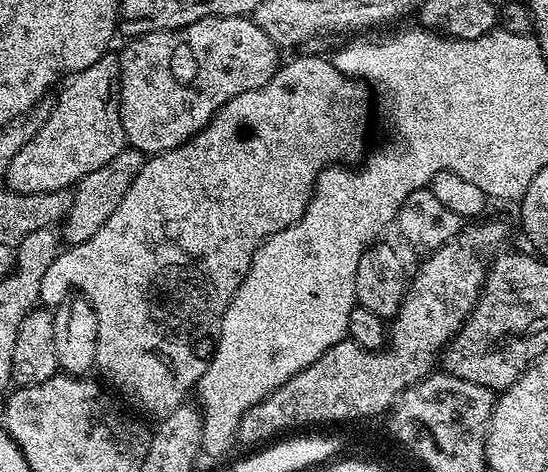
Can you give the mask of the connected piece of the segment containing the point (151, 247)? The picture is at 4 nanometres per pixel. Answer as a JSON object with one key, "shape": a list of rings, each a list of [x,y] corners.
{"shape":[[[319,54],[302,55],[288,64],[286,61],[273,74],[273,78],[265,82],[265,86],[257,90],[245,90],[245,94],[237,94],[237,98],[225,102],[225,106],[217,110],[215,117],[196,136],[181,146],[168,152],[154,153],[150,158],[144,159],[143,169],[137,174],[137,178],[133,178],[129,190],[125,190],[121,206],[117,206],[117,210],[109,214],[109,222],[105,222],[105,226],[101,226],[101,230],[93,234],[93,238],[64,247],[59,255],[53,258],[53,262],[49,262],[45,278],[41,278],[39,299],[44,305],[62,304],[72,290],[78,290],[89,301],[97,314],[96,365],[100,369],[103,367],[108,378],[125,395],[132,396],[145,411],[152,412],[155,418],[168,416],[173,414],[173,410],[184,407],[186,400],[183,399],[186,398],[187,391],[190,388],[192,391],[205,374],[209,362],[215,357],[215,345],[219,342],[223,312],[229,306],[235,291],[241,286],[255,251],[273,234],[293,226],[303,217],[311,201],[311,195],[315,193],[315,179],[324,168],[338,165],[340,162],[355,162],[364,155],[363,131],[367,128],[368,89],[358,79],[349,78],[347,73],[336,70],[330,59],[322,60],[322,55]]]}

